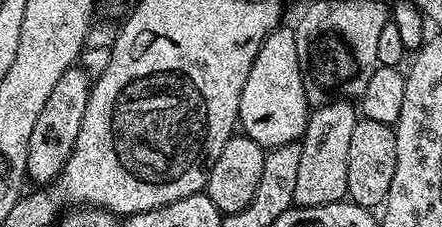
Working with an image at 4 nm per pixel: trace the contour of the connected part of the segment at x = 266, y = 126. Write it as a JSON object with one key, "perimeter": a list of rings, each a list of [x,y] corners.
{"perimeter":[[[285,28],[274,29],[267,35],[263,47],[259,47],[259,55],[255,55],[255,63],[251,63],[251,75],[247,75],[247,83],[243,83],[243,95],[239,99],[237,119],[240,132],[255,143],[259,143],[266,151],[300,142],[305,136],[305,128],[311,112],[311,106],[305,94],[305,80],[301,74],[299,51],[295,47],[295,35],[292,28]]]}

